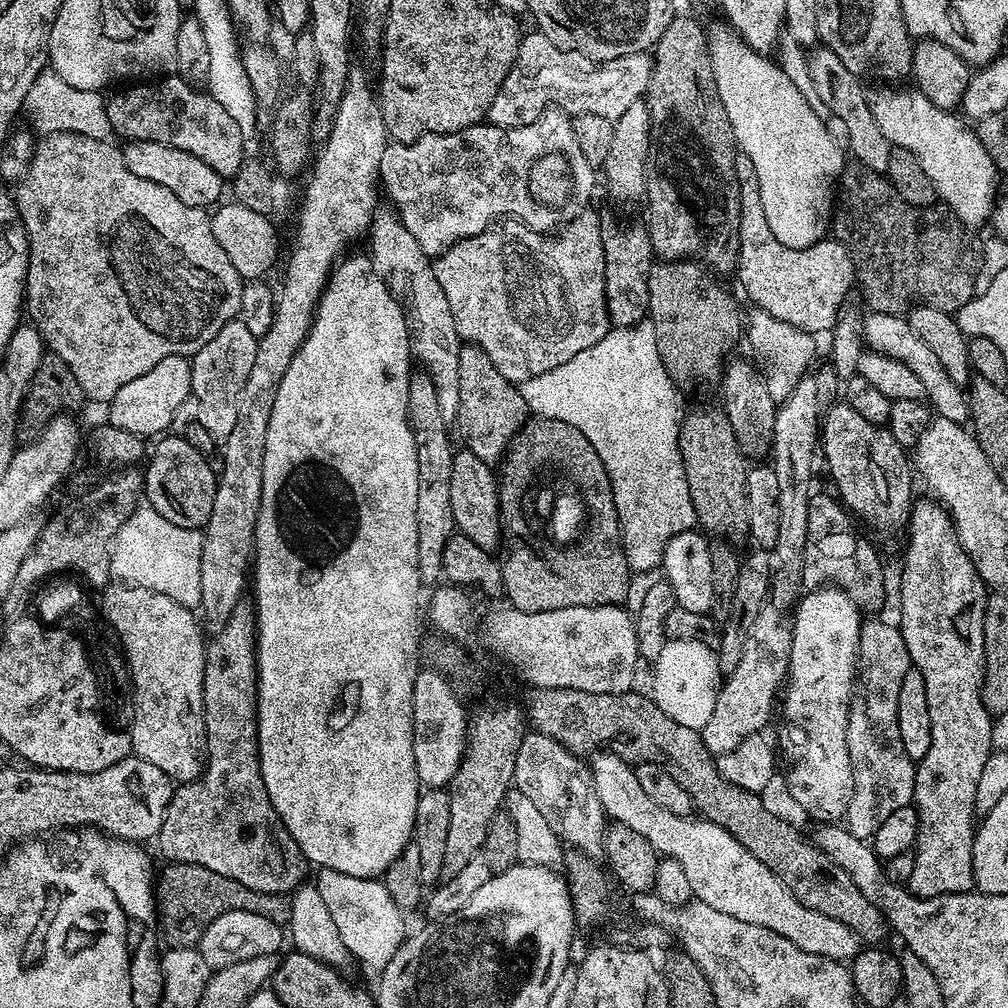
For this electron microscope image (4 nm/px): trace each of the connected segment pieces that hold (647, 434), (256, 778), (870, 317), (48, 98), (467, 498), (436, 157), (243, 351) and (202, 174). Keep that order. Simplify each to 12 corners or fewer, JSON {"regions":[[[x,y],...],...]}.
{"regions":[[[652,321],[525,380],[590,438],[629,569],[698,521]],[[256,614],[204,649],[204,771],[181,783],[165,861],[291,894],[306,861],[256,737]],[[868,312],[873,352],[910,366],[936,416],[964,424],[968,397],[903,315]],[[45,68],[24,99],[41,135],[111,135],[101,91]],[[466,447],[452,453],[455,531],[501,547],[497,473]],[[569,113],[389,142],[379,183],[435,258],[505,218],[555,233],[598,172]],[[237,318],[191,357],[213,441],[234,430],[258,338]],[[162,142],[123,145],[126,166],[146,182],[207,209],[225,177],[202,158]]]}

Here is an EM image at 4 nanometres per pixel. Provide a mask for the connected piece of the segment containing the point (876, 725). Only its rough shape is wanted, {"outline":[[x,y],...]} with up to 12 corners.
{"outline":[[860,625],[846,730],[846,827],[871,841],[912,804],[916,764],[898,731],[912,659],[899,627]]}

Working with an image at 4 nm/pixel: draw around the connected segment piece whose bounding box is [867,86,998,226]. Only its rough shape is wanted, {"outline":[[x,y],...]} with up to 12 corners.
{"outline":[[915,87],[867,89],[943,207],[987,225],[998,169],[959,115]]}

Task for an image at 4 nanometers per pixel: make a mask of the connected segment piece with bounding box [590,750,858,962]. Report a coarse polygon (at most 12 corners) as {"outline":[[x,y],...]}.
{"outline":[[591,753],[605,817],[682,866],[695,899],[810,954],[856,956],[738,838],[670,814],[635,767]]}

